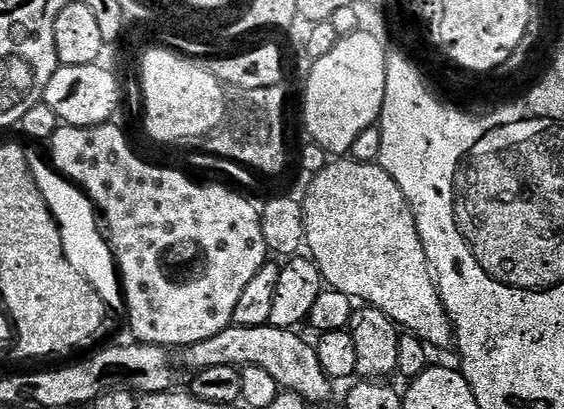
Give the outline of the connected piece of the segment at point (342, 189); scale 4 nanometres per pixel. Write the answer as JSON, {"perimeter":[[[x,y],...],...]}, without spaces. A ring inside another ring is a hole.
{"perimeter":[[[334,159],[314,175],[310,183],[310,190],[302,201],[302,214],[306,220],[304,245],[307,250],[310,248],[309,256],[322,272],[323,282],[351,299],[359,297],[362,303],[388,315],[395,325],[417,337],[431,350],[446,349],[449,345],[451,348],[454,325],[438,294],[438,282],[431,270],[430,260],[426,258],[414,211],[396,179],[392,179],[392,175],[388,175],[388,171],[384,171],[378,163]]]}

